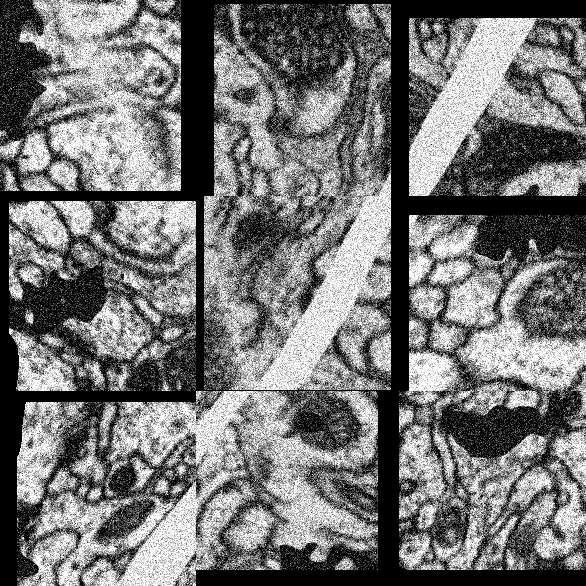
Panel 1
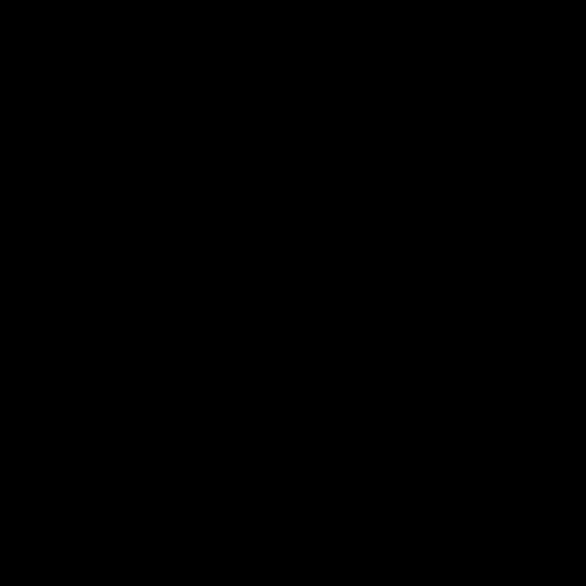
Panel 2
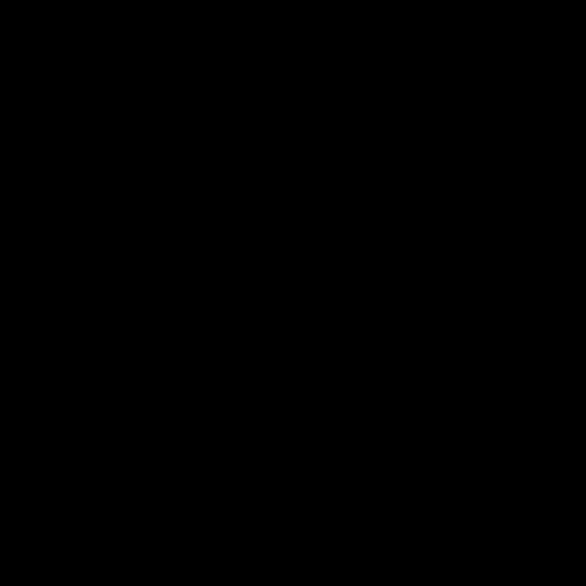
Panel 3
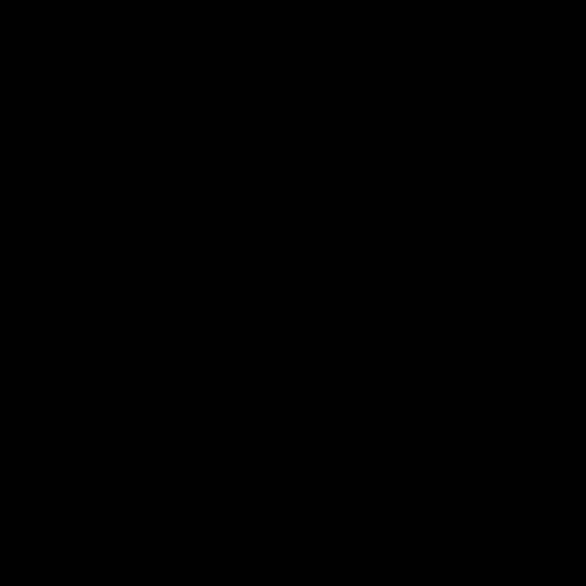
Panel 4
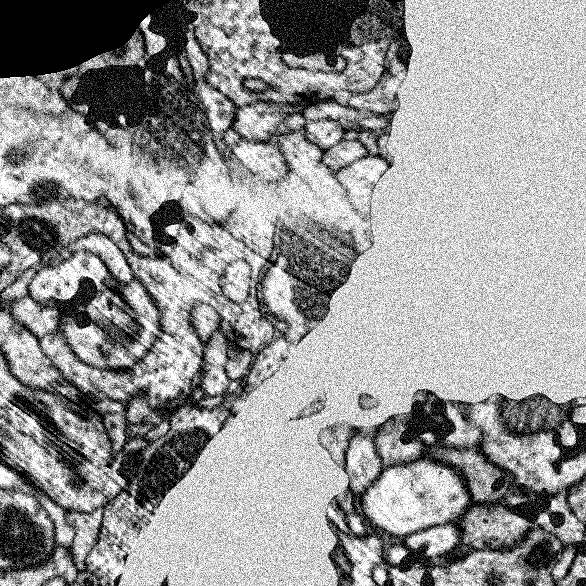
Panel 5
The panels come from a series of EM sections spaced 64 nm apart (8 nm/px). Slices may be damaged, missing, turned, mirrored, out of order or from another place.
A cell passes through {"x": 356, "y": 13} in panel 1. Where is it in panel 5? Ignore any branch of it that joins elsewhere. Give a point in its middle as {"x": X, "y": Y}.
{"x": 264, "y": 158}

